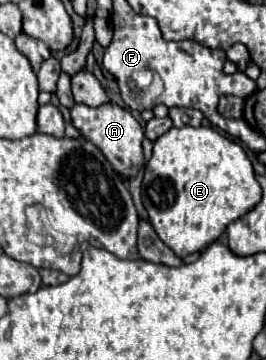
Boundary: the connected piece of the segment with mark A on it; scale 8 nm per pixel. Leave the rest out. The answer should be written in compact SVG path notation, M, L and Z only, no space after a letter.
M79 103L71 109L71 119L73 119L73 125L79 129L79 133L83 133L87 141L95 143L103 151L103 155L119 175L123 177L137 175L137 171L143 167L141 141L145 139L145 133L143 133L143 127L135 121L135 117L127 109L115 103L103 103L99 107L87 107Z

